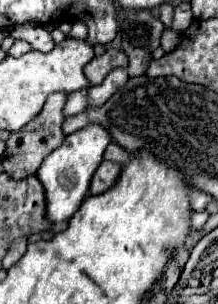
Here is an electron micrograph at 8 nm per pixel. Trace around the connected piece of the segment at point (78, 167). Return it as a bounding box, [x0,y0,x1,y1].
[38,123,112,223]

